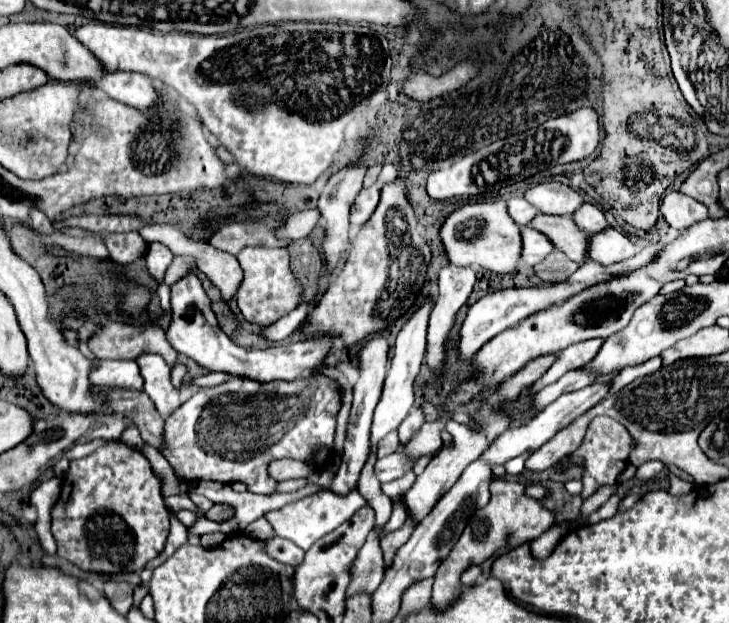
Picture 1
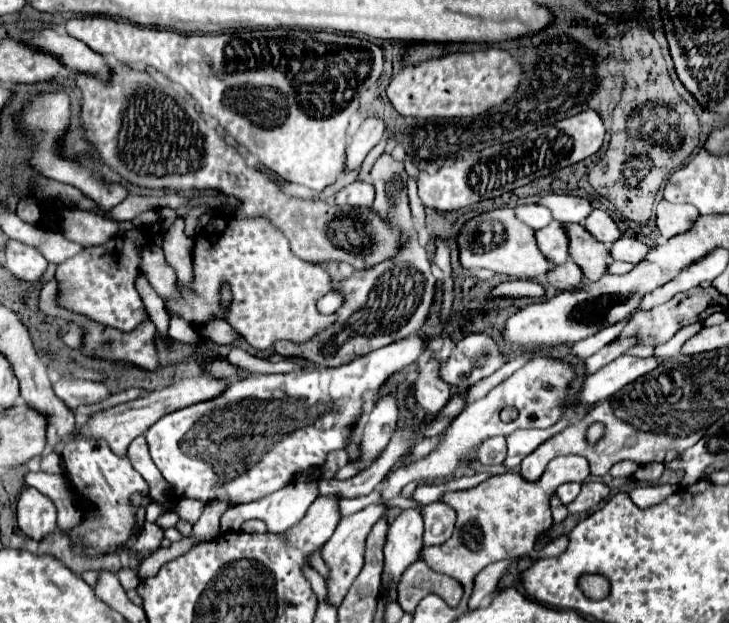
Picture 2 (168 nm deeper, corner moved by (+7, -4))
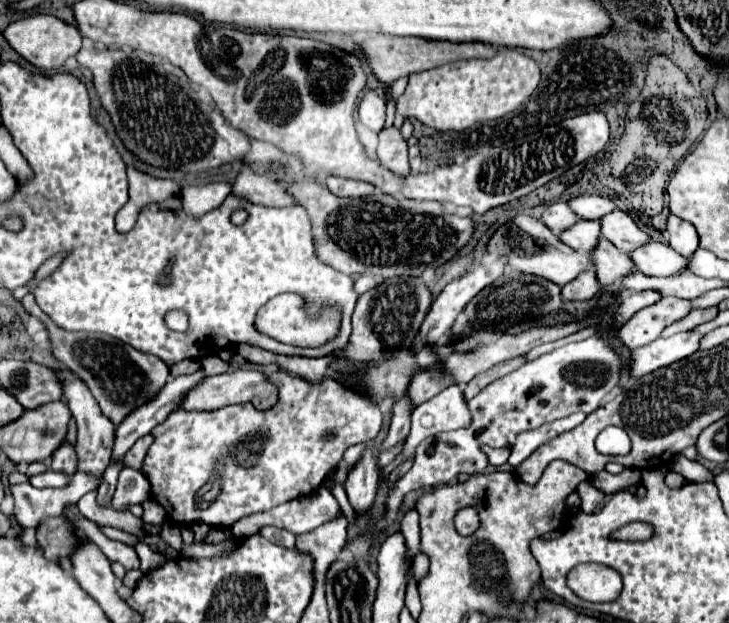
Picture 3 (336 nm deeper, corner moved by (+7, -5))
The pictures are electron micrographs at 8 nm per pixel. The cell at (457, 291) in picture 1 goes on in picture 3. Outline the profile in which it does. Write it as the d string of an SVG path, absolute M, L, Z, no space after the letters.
M459 386L445 388L443 392L439 392L437 396L433 396L431 400L423 402L421 406L417 406L413 410L411 434L407 436L405 450L393 464L385 466L383 472L389 474L397 464L411 458L417 444L421 440L425 440L427 436L433 436L433 434L445 432L445 430L453 430L453 428L461 428L461 426L469 424L469 420L471 420L471 416L469 416L469 408L463 400L463 390Z

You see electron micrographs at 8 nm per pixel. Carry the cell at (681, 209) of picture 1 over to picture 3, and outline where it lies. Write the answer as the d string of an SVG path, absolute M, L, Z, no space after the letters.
M669 214L667 232L669 232L669 246L675 252L679 252L683 258L689 258L697 250L699 236L691 222L687 222L675 214Z

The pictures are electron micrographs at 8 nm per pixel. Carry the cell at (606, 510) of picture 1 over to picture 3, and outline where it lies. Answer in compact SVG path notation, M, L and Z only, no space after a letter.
M581 482L579 488L577 488L577 494L581 496L581 510L585 514L595 512L599 508L599 504L603 502L603 498L605 498L605 494L601 490L593 488L591 482Z

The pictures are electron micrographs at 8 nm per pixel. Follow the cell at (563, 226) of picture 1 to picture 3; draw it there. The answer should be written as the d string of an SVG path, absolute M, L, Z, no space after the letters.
M599 238L597 246L593 248L591 262L595 266L597 280L601 286L613 284L617 278L623 278L633 268L633 262L629 260L629 256L623 252L617 252L617 248L605 238Z

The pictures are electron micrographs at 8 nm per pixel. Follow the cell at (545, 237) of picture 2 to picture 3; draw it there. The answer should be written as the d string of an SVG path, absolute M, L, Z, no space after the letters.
M579 220L577 224L573 224L573 228L567 228L559 234L561 242L577 252L591 252L599 236L601 236L599 222L591 222L591 220Z

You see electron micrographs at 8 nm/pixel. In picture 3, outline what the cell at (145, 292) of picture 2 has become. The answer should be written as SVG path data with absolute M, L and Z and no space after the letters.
M185 359L181 362L175 362L171 366L171 376L181 376L192 374L201 368L201 362L198 359Z

